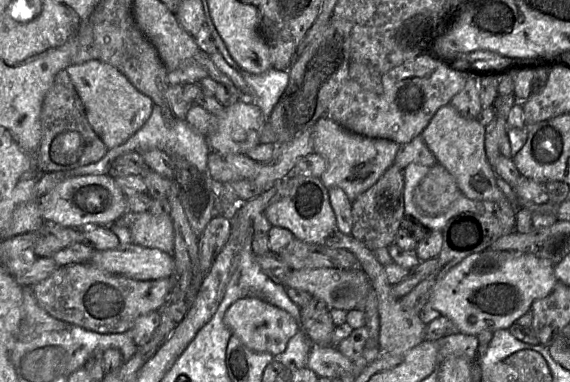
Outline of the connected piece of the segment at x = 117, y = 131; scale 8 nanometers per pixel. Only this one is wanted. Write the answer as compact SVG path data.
M98 59L71 64L66 71L86 111L90 125L108 149L125 143L148 120L154 103L117 68Z

